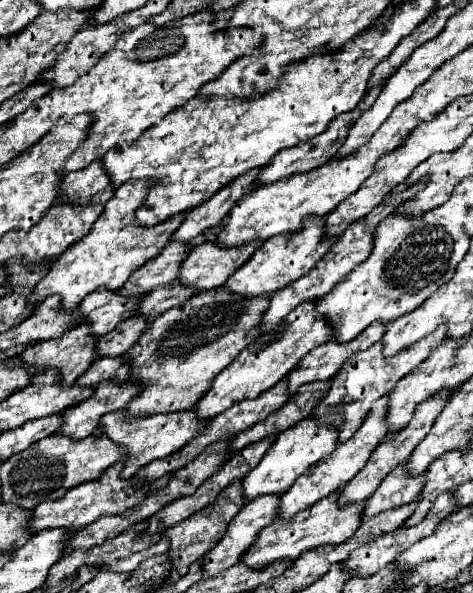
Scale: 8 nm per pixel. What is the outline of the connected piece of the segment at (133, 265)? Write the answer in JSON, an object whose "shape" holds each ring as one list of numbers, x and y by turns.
{"shape":[[144,180,128,182,116,188,114,198,106,202,106,210,94,222,90,234,78,240,74,246,70,246,64,254,60,254,54,260,54,266,38,282,38,286,34,288,28,300,36,302,52,294,62,294,64,310,74,310,78,308,80,300,84,300,84,296,88,296,100,286,108,286,110,290,120,290,136,268,142,268,148,260,154,260,170,244,172,232,176,232,180,220,184,220,184,214,176,214,152,228,142,228,140,224,136,224,134,212,136,208,140,208,140,204,144,204,144,196,148,196,148,182]]}

